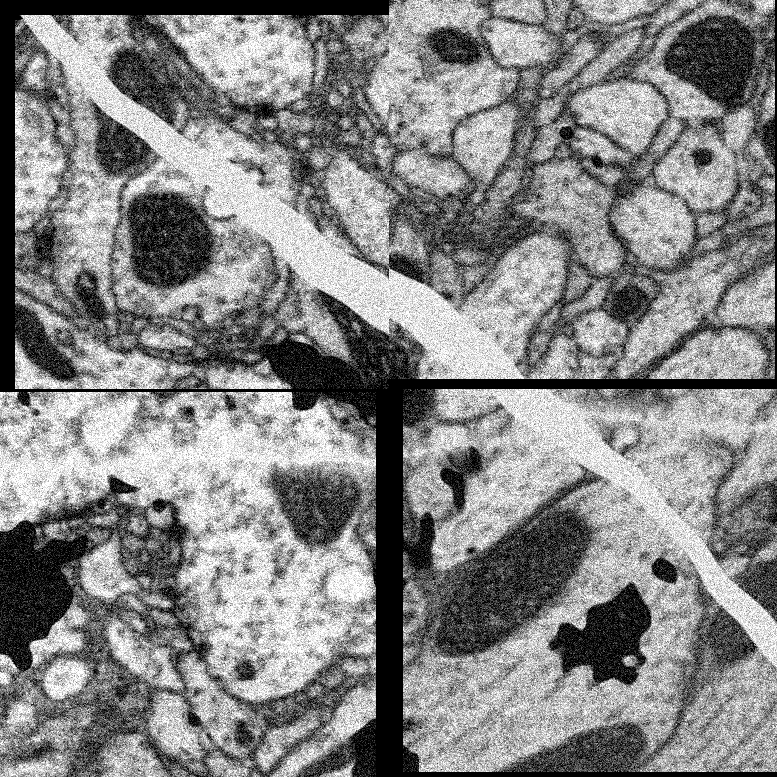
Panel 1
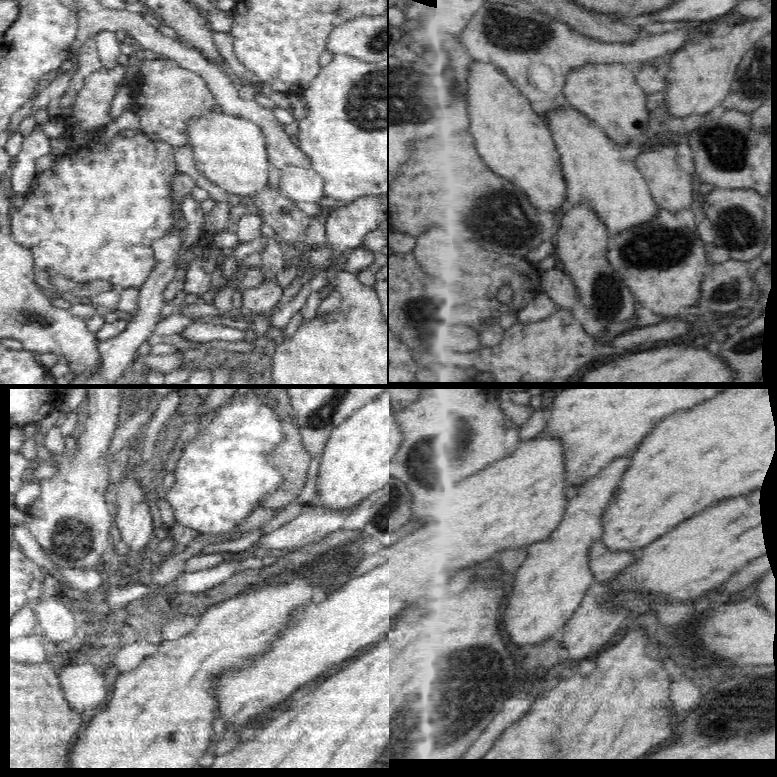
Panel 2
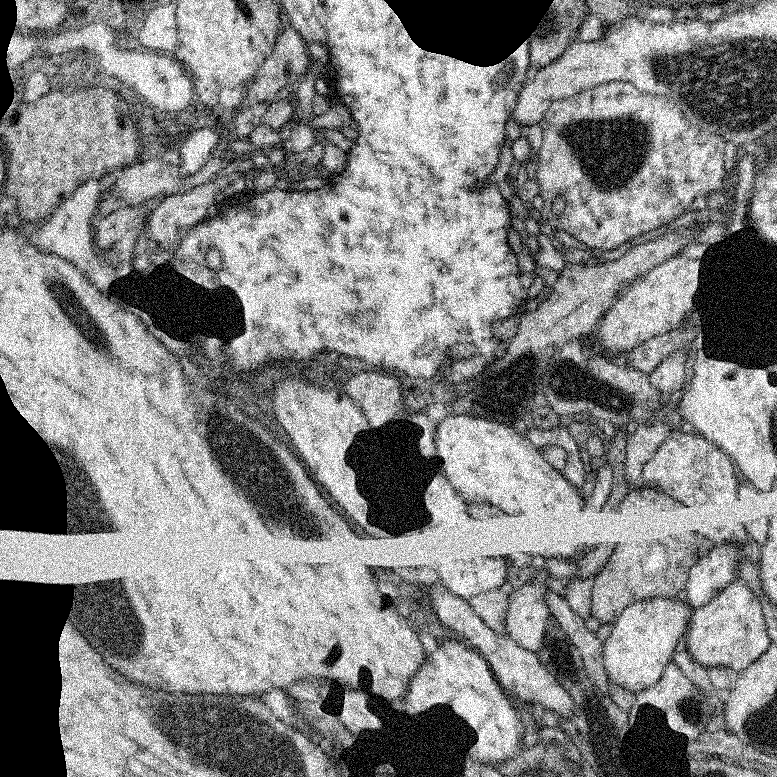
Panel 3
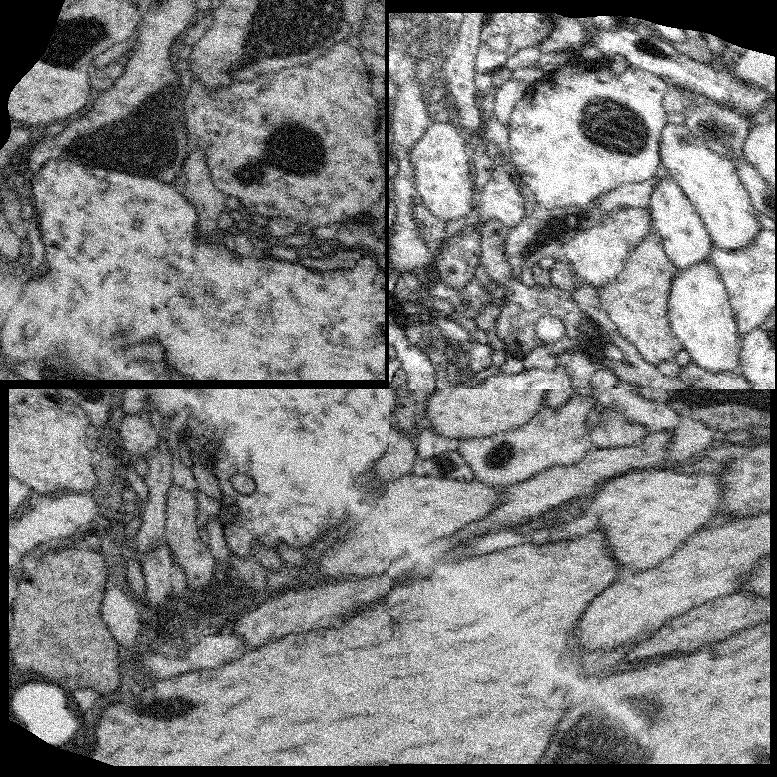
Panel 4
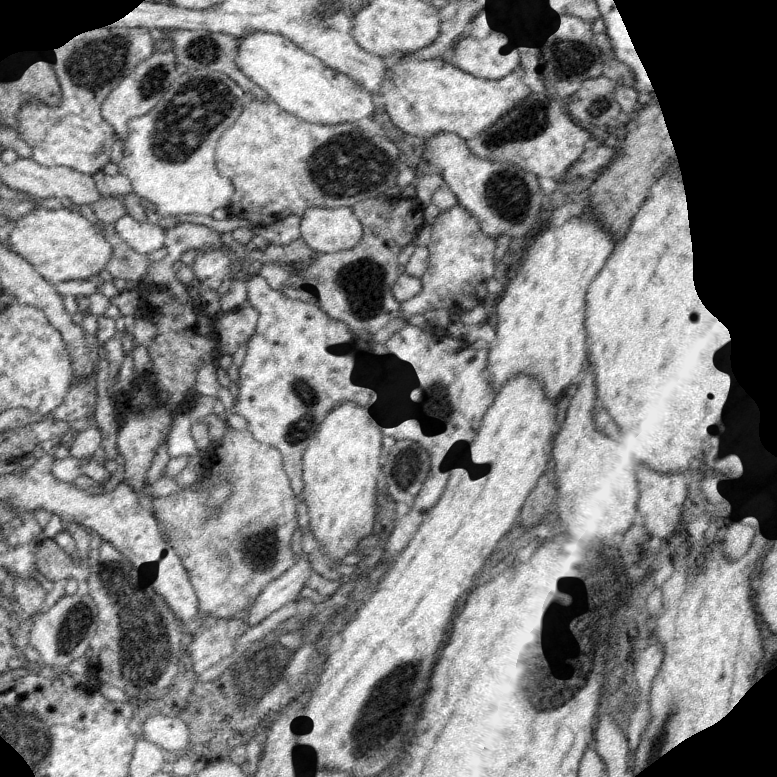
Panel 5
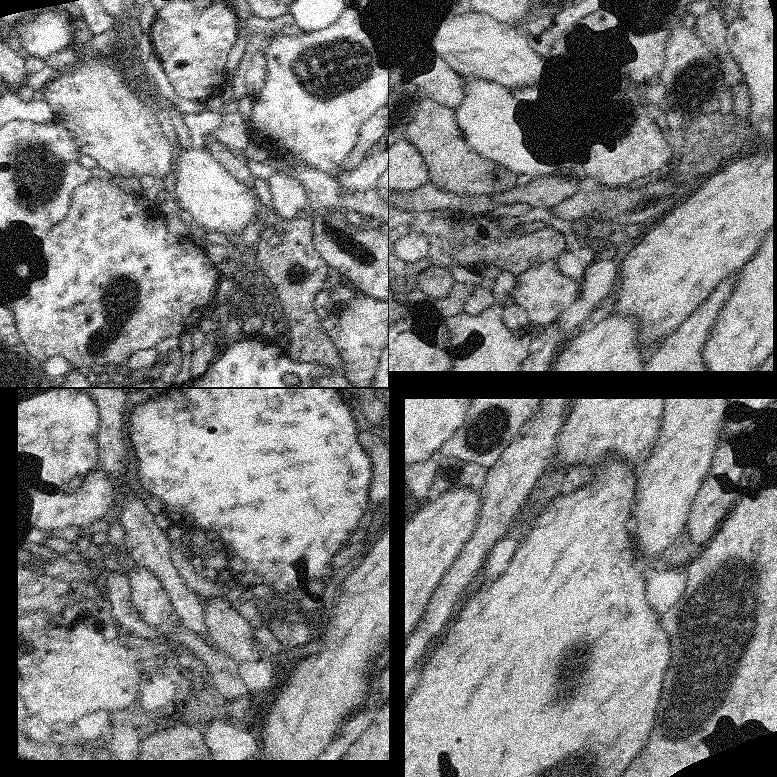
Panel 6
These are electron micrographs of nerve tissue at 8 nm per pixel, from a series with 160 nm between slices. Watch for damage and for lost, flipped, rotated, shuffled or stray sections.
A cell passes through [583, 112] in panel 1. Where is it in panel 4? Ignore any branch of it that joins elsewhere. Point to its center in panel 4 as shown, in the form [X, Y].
[752, 278]

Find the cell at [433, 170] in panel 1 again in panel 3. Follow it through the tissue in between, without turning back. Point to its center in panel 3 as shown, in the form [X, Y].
[669, 378]

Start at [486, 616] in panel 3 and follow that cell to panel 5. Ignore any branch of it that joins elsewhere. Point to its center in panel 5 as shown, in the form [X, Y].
[461, 259]

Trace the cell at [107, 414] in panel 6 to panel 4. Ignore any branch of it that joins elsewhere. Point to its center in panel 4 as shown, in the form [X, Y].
[208, 202]

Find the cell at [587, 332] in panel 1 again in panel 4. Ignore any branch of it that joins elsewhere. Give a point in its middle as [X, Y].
[612, 392]

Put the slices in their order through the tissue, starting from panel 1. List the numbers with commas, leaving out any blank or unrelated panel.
1, 3, 4, 6, 2, 5

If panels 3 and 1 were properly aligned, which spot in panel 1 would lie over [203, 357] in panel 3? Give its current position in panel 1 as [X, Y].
[345, 661]

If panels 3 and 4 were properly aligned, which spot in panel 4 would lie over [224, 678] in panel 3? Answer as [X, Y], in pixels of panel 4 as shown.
[569, 719]

